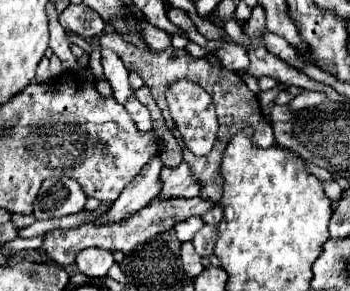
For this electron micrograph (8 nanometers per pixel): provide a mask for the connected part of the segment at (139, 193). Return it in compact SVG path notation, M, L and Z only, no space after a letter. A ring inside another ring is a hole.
M154 157L142 169L142 173L138 173L138 177L134 177L134 181L130 185L126 185L122 195L116 199L116 203L106 213L102 213L98 219L94 219L92 223L94 225L118 223L130 215L134 215L142 207L146 207L160 193L160 181L158 181L160 169L162 169L162 161L160 161L160 157Z

